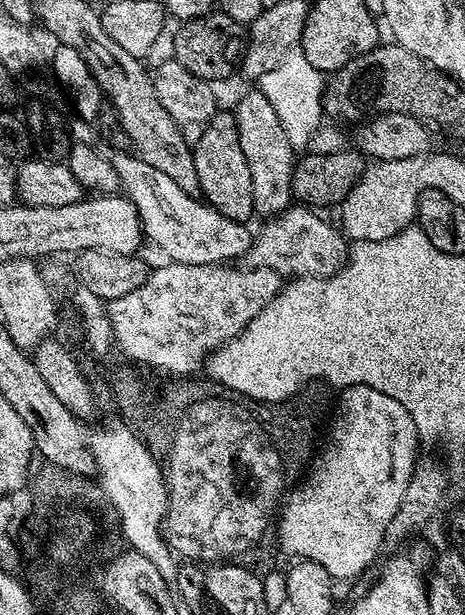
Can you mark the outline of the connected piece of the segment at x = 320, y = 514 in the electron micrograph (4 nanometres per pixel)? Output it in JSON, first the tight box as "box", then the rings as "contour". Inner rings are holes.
{"box":[284,387,418,581],"contour":[[[345,387],[337,395],[340,396],[337,397],[336,407],[334,403],[334,410],[330,415],[330,422],[334,425],[332,443],[328,443],[328,451],[324,451],[320,463],[316,463],[316,471],[312,471],[312,479],[308,479],[307,485],[300,487],[300,491],[296,491],[296,495],[292,495],[292,503],[288,503],[288,511],[284,511],[284,547],[288,547],[288,557],[314,561],[318,565],[322,565],[322,569],[326,569],[326,573],[330,573],[333,580],[340,581],[340,579],[352,579],[355,575],[362,574],[375,561],[376,554],[382,551],[386,529],[390,525],[394,513],[398,513],[398,505],[402,505],[402,493],[406,493],[406,485],[410,485],[412,470],[416,468],[418,436],[410,413],[406,409],[402,409],[402,405],[398,401],[394,401],[394,397],[388,397],[386,393],[370,387]]]}

